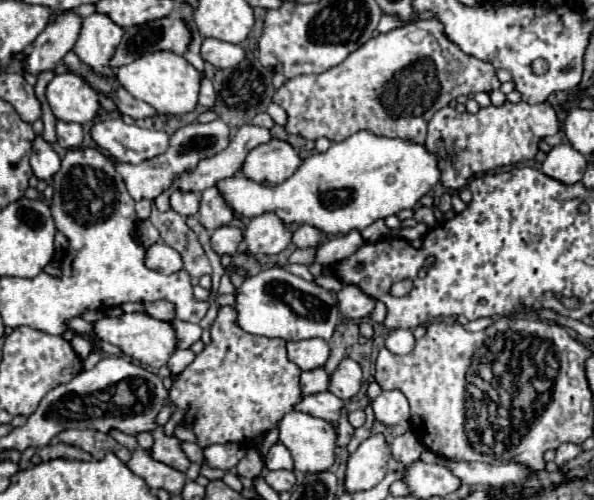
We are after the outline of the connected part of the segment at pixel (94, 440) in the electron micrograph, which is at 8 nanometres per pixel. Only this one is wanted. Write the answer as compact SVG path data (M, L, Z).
M64 430L56 438L64 444L72 444L72 446L78 446L78 448L90 452L94 460L102 460L106 454L112 452L116 458L120 458L126 464L132 456L130 450L124 448L122 444L118 444L112 436L108 436L104 432L96 432L96 430Z

